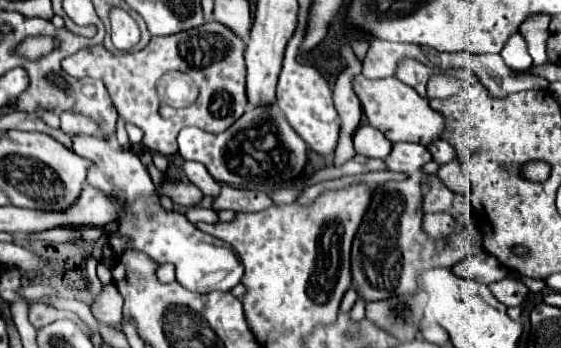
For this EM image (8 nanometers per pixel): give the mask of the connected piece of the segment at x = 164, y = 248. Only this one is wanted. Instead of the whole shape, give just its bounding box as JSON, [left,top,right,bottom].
[71,135,243,293]

